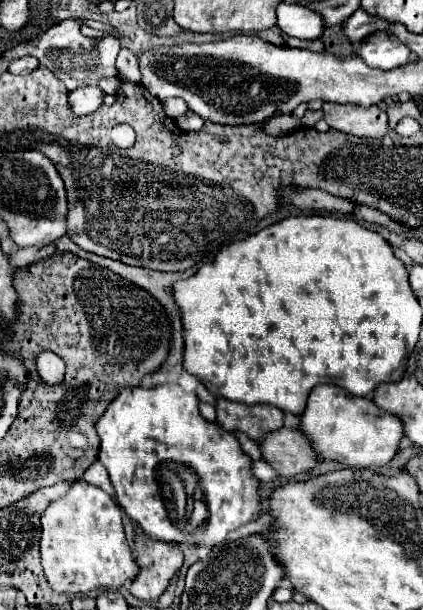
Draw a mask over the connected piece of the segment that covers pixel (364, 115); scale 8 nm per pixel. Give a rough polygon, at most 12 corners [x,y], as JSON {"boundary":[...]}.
{"boundary":[[324,103],[326,123],[356,137],[382,137],[382,105]]}

